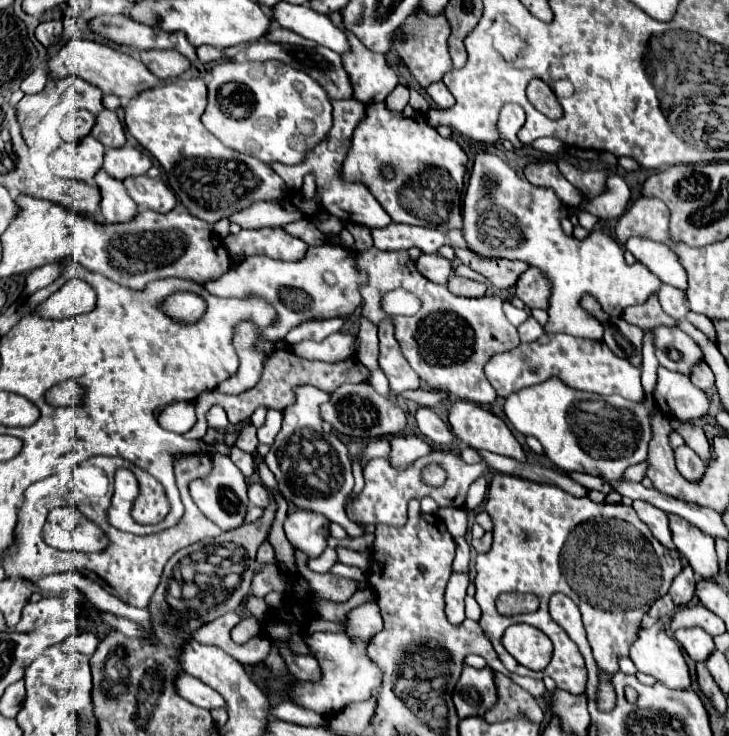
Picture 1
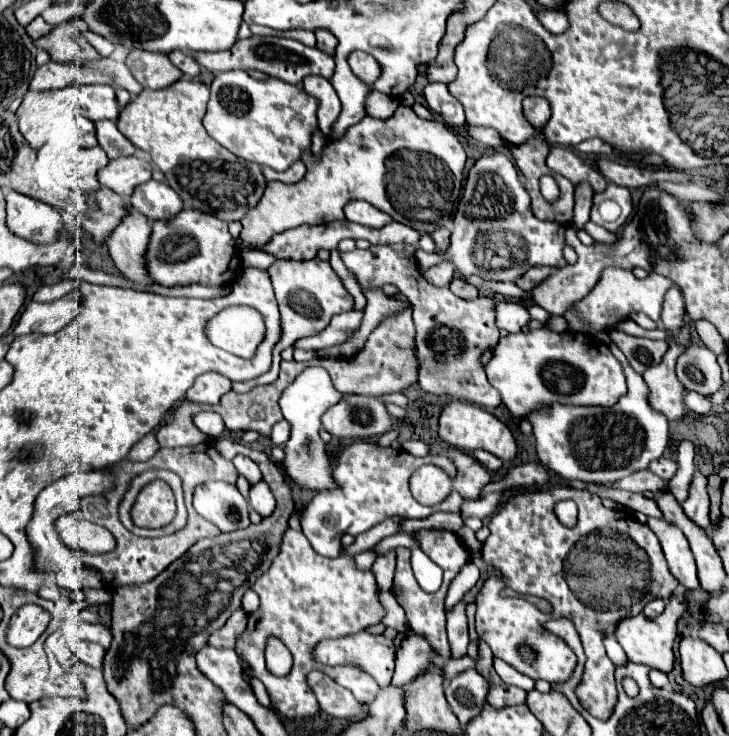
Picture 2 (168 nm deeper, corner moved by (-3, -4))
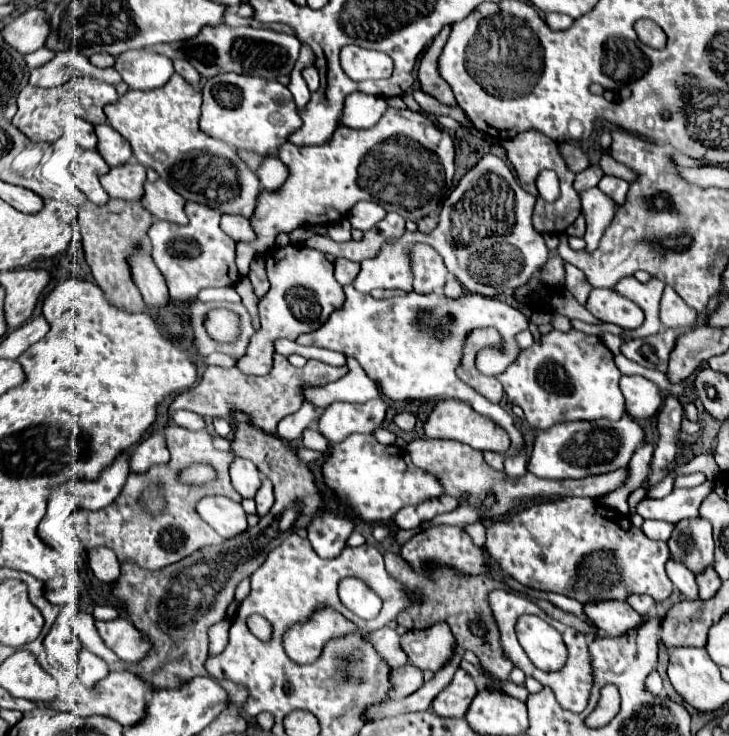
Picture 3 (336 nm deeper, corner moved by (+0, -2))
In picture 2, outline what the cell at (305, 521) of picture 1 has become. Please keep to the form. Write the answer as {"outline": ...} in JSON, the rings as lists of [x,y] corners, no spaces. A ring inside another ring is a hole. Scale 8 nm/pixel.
{"outline":[[[354,442],[338,454],[338,464],[332,470],[332,478],[338,484],[334,490],[318,492],[312,502],[302,512],[302,532],[310,540],[312,548],[320,556],[336,558],[342,552],[342,536],[348,532],[358,536],[372,526],[384,522],[386,518],[400,516],[400,518],[426,518],[434,512],[458,512],[460,510],[460,494],[450,492],[450,496],[436,504],[436,506],[422,506],[410,494],[408,480],[410,476],[422,466],[434,464],[446,470],[450,476],[456,474],[452,460],[444,460],[444,456],[424,456],[416,458],[404,450],[384,448],[374,442]],[[402,456],[402,458],[400,458]]]}

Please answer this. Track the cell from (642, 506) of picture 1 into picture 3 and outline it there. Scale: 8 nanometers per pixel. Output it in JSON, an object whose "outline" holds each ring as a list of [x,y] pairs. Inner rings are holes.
{"outline":[[[669,558],[665,564],[665,570],[673,582],[673,586],[689,600],[695,600],[699,596],[697,584],[695,584],[695,574],[681,562],[675,562],[675,558]]]}

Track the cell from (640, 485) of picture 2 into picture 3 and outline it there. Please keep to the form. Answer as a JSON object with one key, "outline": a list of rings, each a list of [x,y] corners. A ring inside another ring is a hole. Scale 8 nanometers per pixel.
{"outline":[[[417,438],[417,440],[409,442],[406,451],[414,465],[435,474],[443,482],[449,496],[459,496],[461,492],[467,492],[473,498],[471,502],[477,504],[485,498],[485,494],[493,492],[497,496],[497,504],[489,510],[489,518],[499,518],[499,516],[507,514],[511,508],[519,506],[521,500],[533,498],[533,496],[559,494],[559,496],[589,496],[589,498],[597,500],[597,498],[603,498],[603,496],[615,492],[617,488],[621,488],[629,476],[627,468],[621,468],[621,470],[613,470],[609,474],[597,474],[597,476],[579,478],[579,480],[541,480],[529,472],[523,478],[513,480],[513,478],[507,478],[503,472],[489,468],[487,462],[483,460],[483,454],[471,446],[465,446],[463,442]]]}

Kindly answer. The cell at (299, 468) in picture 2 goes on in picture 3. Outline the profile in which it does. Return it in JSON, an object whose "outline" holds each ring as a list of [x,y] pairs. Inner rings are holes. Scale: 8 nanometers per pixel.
{"outline":[[[347,357],[349,374],[341,380],[329,382],[325,386],[301,386],[303,400],[313,402],[317,410],[325,410],[329,404],[343,400],[343,402],[365,402],[381,398],[381,392],[377,390],[377,382],[373,382],[359,366],[359,362],[353,357]]]}

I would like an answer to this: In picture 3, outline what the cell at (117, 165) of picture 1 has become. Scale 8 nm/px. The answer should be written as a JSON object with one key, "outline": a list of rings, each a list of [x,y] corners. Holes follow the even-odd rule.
{"outline":[[[127,162],[125,166],[115,166],[101,176],[101,186],[109,198],[139,200],[143,196],[145,166],[139,162]]]}

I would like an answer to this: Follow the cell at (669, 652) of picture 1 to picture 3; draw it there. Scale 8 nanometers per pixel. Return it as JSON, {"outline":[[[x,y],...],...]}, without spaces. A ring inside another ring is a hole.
{"outline":[[[617,600],[587,604],[585,612],[597,624],[597,628],[611,638],[625,636],[629,630],[635,630],[641,626],[641,622],[645,622],[645,616],[637,614],[627,602]]]}

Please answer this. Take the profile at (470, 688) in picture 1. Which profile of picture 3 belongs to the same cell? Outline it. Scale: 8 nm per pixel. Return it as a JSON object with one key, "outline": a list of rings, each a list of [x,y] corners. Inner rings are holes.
{"outline":[[[459,668],[453,682],[433,700],[433,710],[445,718],[463,718],[475,694],[477,686],[473,678],[463,668]]]}

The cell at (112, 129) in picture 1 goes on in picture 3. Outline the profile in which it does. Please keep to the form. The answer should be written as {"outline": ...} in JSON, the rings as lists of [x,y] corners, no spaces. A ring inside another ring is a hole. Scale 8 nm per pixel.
{"outline":[[[97,124],[95,134],[97,134],[97,152],[109,166],[121,166],[133,160],[129,142],[121,138],[121,134],[117,134],[109,124]]]}

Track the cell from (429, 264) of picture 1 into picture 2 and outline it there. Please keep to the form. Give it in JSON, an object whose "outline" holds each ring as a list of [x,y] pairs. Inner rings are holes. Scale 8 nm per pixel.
{"outline":[[[442,262],[442,264],[428,268],[428,272],[424,272],[424,278],[434,286],[448,286],[454,278],[454,268],[452,268],[452,264]]]}

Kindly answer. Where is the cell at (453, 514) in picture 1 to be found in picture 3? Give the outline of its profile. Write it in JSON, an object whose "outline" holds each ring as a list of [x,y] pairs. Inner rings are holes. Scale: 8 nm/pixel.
{"outline":[[[521,454],[519,458],[517,458],[517,456],[507,458],[507,460],[505,460],[505,474],[511,476],[511,478],[525,476],[525,474],[527,474],[527,456]]]}

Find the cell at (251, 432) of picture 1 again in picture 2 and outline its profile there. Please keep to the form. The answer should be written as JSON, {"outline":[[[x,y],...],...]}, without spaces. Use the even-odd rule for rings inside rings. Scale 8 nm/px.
{"outline":[[[236,456],[236,458],[234,458],[234,466],[236,466],[238,474],[244,476],[250,484],[256,484],[256,482],[262,480],[262,474],[260,474],[258,464],[256,464],[254,460],[250,460],[250,458],[246,458],[246,456]]]}

